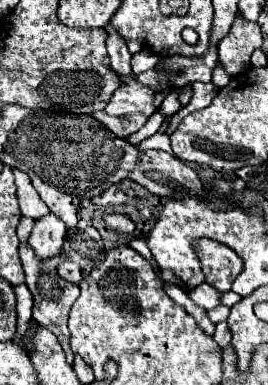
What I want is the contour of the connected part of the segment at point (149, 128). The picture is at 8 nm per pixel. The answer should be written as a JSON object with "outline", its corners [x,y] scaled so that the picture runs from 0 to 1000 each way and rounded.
{"outline":[[[560,301],[552,317],[545,317],[507,348],[478,353],[478,369],[485,369],[485,374],[522,374],[537,358],[560,358],[560,353],[597,332],[597,322],[612,317],[612,306],[619,306],[619,301]]]}

